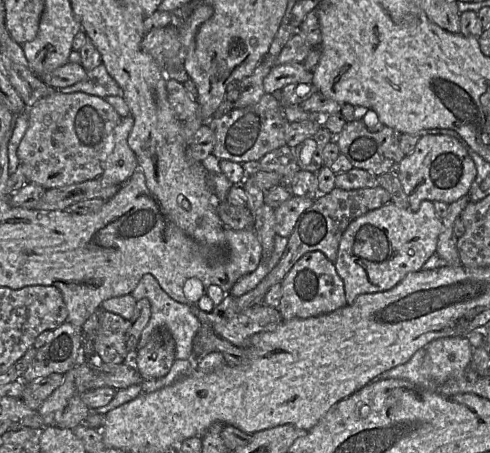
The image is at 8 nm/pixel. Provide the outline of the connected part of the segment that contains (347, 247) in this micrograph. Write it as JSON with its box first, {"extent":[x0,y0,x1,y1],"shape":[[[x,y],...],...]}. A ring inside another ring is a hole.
{"extent":[335,201,442,305],"shape":[[[422,201],[416,212],[403,209],[393,202],[369,211],[352,221],[340,240],[335,268],[344,282],[348,305],[366,293],[388,291],[407,274],[422,270],[435,253],[442,231],[442,219],[436,215],[434,203]]]}

